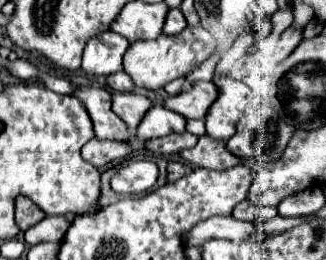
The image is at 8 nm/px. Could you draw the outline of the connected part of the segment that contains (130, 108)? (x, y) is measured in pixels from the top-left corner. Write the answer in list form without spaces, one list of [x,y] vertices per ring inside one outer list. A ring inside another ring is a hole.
[[[113,93],[113,111],[127,123],[129,129],[137,129],[145,113],[151,109],[151,101],[135,93]]]

